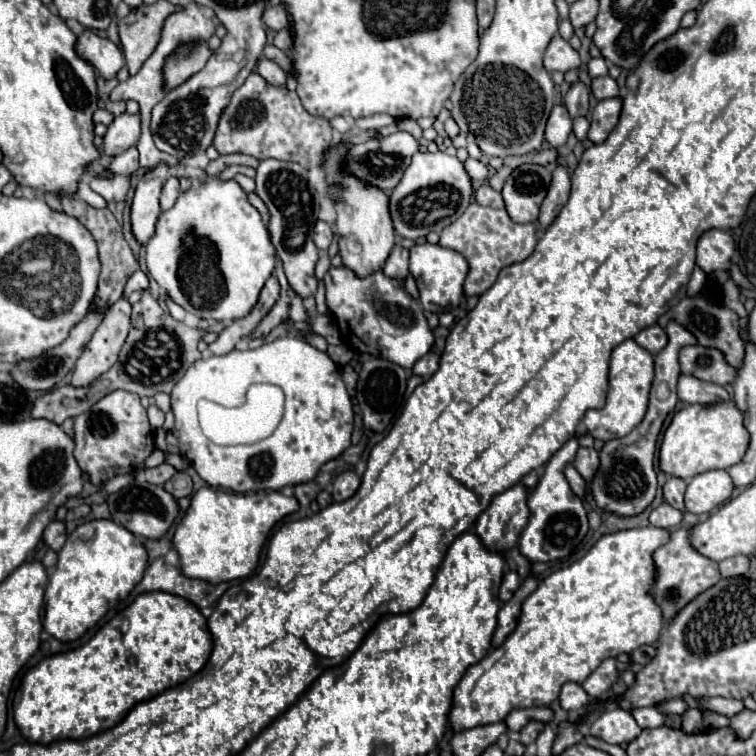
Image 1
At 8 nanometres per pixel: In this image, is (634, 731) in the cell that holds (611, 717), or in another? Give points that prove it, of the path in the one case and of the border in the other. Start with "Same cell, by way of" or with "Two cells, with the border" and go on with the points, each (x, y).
Same cell, by way of (626, 719)

